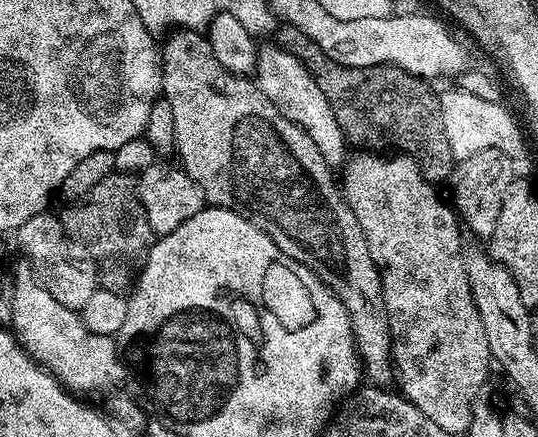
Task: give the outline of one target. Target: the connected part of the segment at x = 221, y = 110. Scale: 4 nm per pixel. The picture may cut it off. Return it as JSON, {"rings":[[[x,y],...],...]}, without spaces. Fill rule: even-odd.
{"rings":[[[176,30],[171,35],[173,36],[165,44],[163,41],[162,44],[162,63],[164,65],[162,96],[163,99],[170,102],[170,110],[174,110],[174,138],[176,139],[174,152],[180,155],[179,167],[183,168],[186,174],[190,174],[190,178],[194,178],[194,182],[198,182],[205,201],[211,207],[236,212],[242,218],[246,218],[246,222],[258,226],[258,230],[262,230],[262,234],[269,236],[278,246],[278,250],[282,250],[282,254],[286,254],[294,262],[298,262],[301,268],[309,268],[324,283],[324,287],[336,293],[337,298],[344,304],[352,323],[352,337],[356,339],[356,353],[360,355],[360,362],[367,379],[369,376],[372,379],[369,381],[376,386],[387,385],[389,383],[387,380],[393,379],[394,376],[392,331],[386,314],[386,302],[382,298],[380,269],[374,266],[374,258],[370,258],[370,246],[366,246],[366,234],[362,234],[362,226],[358,226],[358,218],[354,218],[354,210],[350,210],[350,206],[345,202],[337,177],[336,180],[332,177],[335,176],[333,169],[329,168],[327,162],[322,158],[322,154],[318,154],[318,146],[314,146],[314,142],[310,142],[310,134],[306,134],[306,130],[302,130],[297,124],[290,122],[290,118],[283,116],[269,102],[266,94],[260,92],[255,79],[248,77],[247,80],[244,76],[235,76],[228,69],[231,67],[225,66],[214,58],[212,47],[208,44],[207,35],[203,31]]]}

